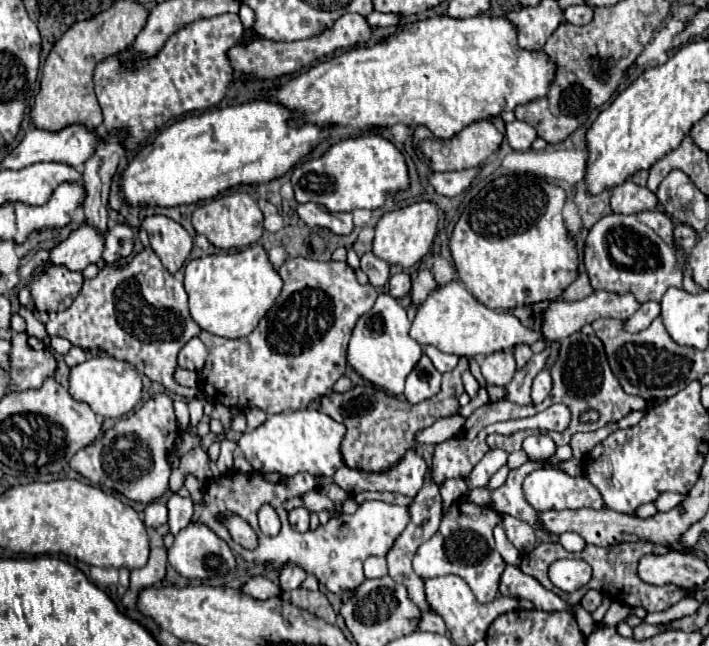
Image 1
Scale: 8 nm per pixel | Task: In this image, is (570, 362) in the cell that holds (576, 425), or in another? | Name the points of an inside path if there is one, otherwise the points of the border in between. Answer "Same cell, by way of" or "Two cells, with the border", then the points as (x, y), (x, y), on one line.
Same cell, by way of (571, 394)

